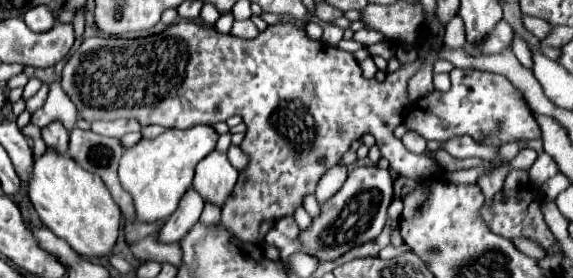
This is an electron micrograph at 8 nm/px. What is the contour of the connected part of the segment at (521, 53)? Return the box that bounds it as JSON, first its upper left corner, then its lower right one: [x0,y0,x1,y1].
[514,34,534,68]

